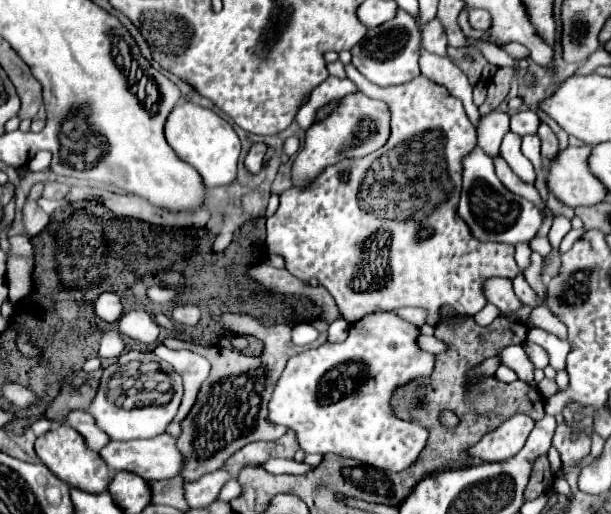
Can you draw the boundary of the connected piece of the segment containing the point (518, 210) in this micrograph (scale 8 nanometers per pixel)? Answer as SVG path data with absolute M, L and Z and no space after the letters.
M476 147L476 151L472 151L468 159L464 159L464 187L462 187L458 213L460 217L466 219L468 227L472 227L472 235L476 235L476 239L500 241L508 245L516 245L522 241L528 243L538 233L544 221L540 207L536 207L528 199L518 195L518 203L516 203L516 195L510 193L500 183L500 179L494 173L492 159L480 147Z

